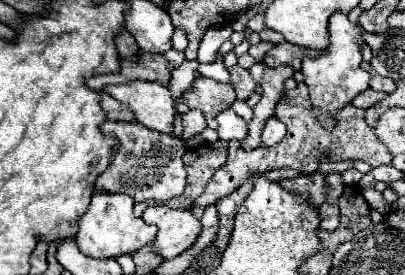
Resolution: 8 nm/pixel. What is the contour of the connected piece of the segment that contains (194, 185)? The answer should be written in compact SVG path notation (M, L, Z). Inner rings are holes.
M224 140L196 146L182 156L188 178L186 178L186 190L178 198L180 208L188 208L192 200L204 192L204 186L208 184L212 174L226 164L226 158L228 158L228 142Z

